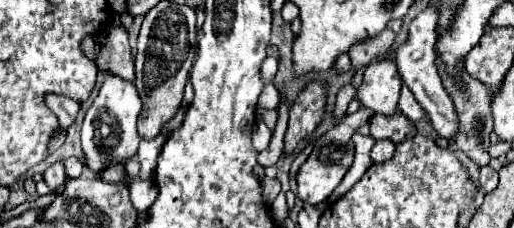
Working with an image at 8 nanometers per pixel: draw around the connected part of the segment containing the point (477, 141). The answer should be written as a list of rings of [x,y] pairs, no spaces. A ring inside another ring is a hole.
[[[437,61],[437,67],[441,69],[439,73],[441,73],[441,77],[443,77],[443,85],[445,85],[447,93],[451,95],[451,99],[453,99],[453,103],[455,103],[455,111],[457,111],[457,115],[459,115],[457,147],[459,147],[463,153],[467,153],[479,167],[489,165],[489,159],[491,159],[491,157],[489,157],[487,149],[489,149],[489,145],[491,145],[491,143],[489,143],[489,133],[493,131],[493,117],[491,117],[491,95],[489,95],[487,87],[465,73],[467,93],[461,93],[461,91],[451,83],[451,79],[445,75],[441,61]]]

